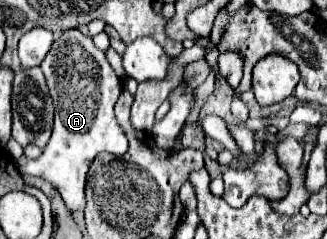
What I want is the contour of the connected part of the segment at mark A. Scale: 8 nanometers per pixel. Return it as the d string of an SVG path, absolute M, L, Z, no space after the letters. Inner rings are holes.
M66 30L54 38L54 44L40 64L50 96L54 100L54 130L40 158L18 158L18 170L22 174L38 176L50 182L62 196L66 208L76 214L84 210L84 184L92 160L100 152L112 152L124 156L128 152L128 138L122 132L114 116L114 104L122 92L122 80L114 74L104 52L98 50L92 38L86 38L80 30Z

